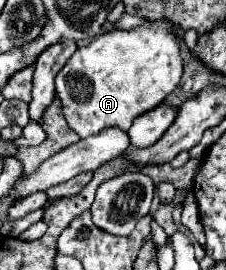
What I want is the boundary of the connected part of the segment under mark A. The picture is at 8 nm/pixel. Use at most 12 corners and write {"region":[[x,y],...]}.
{"region":[[175,24],[109,30],[55,78],[81,138],[129,130],[183,76]]}

